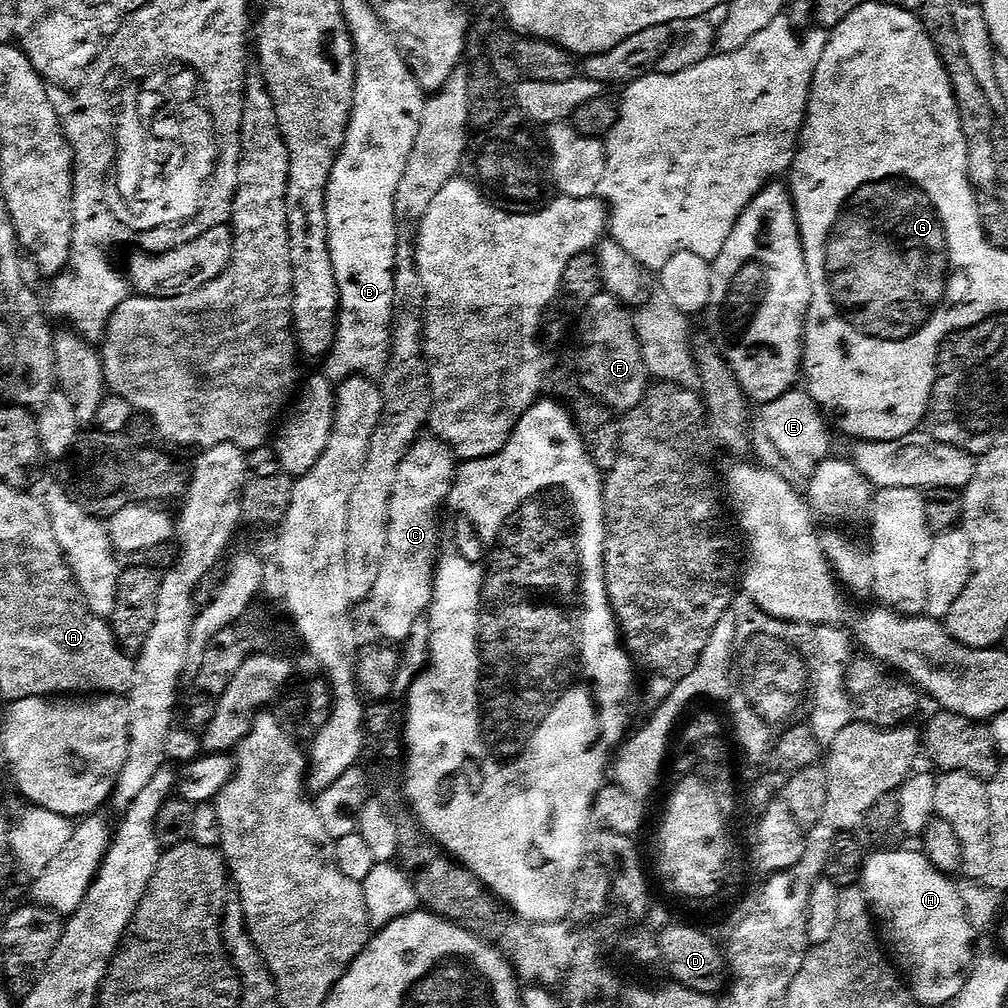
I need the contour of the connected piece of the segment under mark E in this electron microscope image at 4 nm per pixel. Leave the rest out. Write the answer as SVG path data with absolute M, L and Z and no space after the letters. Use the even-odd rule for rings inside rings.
M793 390L782 394L782 398L763 405L759 412L769 442L780 451L781 458L790 467L797 468L798 471L804 472L804 474L811 474L822 461L833 455L833 433L830 431L825 417L807 391ZM827 427L830 433L828 433Z

